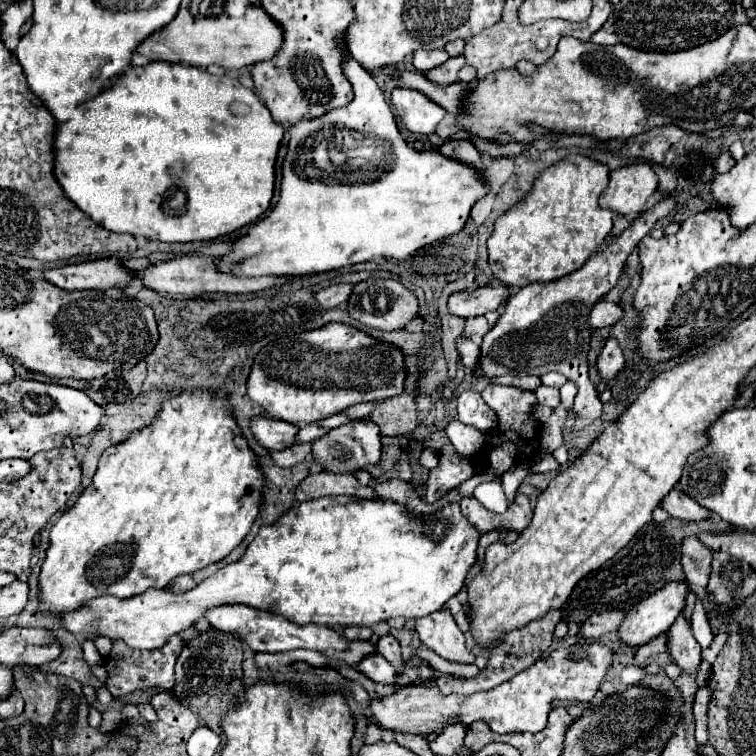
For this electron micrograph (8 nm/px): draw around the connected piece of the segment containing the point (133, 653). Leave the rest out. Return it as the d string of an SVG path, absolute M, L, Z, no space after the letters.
M173 635L167 639L167 643L159 649L131 649L123 641L115 641L111 653L105 657L105 669L107 669L107 689L113 697L123 697L127 693L133 693L137 689L147 687L163 687L171 689L175 685L175 663L185 647L185 641L179 635Z

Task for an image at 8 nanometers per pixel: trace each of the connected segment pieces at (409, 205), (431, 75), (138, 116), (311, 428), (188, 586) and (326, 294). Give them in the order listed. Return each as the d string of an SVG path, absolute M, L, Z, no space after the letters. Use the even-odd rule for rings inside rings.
M347 51L345 55L347 59L341 66L353 87L355 99L317 119L301 119L289 129L291 139L283 159L281 197L265 219L257 221L249 233L233 241L233 249L219 261L217 269L221 273L239 277L303 277L375 257L405 259L419 247L461 231L473 203L487 195L489 185L481 181L471 167L455 163L435 149L417 151L409 147L371 73L363 71ZM319 129L331 151L341 147L341 165L345 165L341 167L341 175L361 171L361 181L323 183L297 177L293 169L295 153L303 141ZM385 169L389 169L389 173L385 173Z
M459 55L459 57L451 57L447 63L435 67L435 69L423 73L423 75L425 75L431 83L445 87L445 85L451 85L451 83L457 83L457 81L459 81L459 79L457 79L457 73L459 73L459 69L461 69L463 65L465 65L465 57Z
M151 61L143 67L131 67L127 73L119 75L117 83L99 93L97 97L89 99L85 103L85 111L69 119L65 123L59 123L55 129L55 179L63 187L65 195L95 223L107 227L113 233L129 233L129 235L143 235L147 239L165 241L165 243L187 243L187 241L205 241L205 239L217 239L221 235L227 235L251 221L255 221L259 215L263 215L269 209L273 187L275 187L275 157L279 143L283 139L283 127L271 119L271 113L261 103L261 99L247 87L243 87L237 79L229 75L211 75L207 71L195 69L191 65L181 63L169 63L169 61Z
M309 423L309 425L305 425L299 431L299 443L303 443L303 441L315 441L315 439L327 435L329 431L331 431L329 427L321 427L319 423Z
M179 575L179 577L175 577L175 579L167 585L167 589L173 591L173 593L185 593L185 591L191 591L195 585L197 585L197 583L193 581L191 575Z
M339 283L339 285L331 285L331 287L323 289L323 291L319 291L315 295L315 299L319 301L319 305L323 309L333 309L333 307L343 305L349 299L351 291L353 291L351 283Z

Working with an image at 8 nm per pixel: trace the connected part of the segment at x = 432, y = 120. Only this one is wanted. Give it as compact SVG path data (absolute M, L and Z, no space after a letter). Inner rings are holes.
M395 87L391 93L391 103L401 115L405 127L415 135L431 135L435 125L445 117L445 111L437 103L415 89Z

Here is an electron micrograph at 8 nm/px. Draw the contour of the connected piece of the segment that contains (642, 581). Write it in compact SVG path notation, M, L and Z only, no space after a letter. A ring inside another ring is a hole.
M677 519L655 523L651 521L647 527L635 535L627 547L623 547L611 561L611 565L605 565L587 577L583 577L571 597L569 597L569 607L563 611L563 621L571 619L575 623L583 623L587 617L599 611L631 611L635 603L641 603L647 595L655 593L659 587L663 587L671 579L683 579L683 567L681 567L681 543L689 535L697 533L725 533L733 531L735 527L725 523L725 521L703 521L703 523L683 523Z

